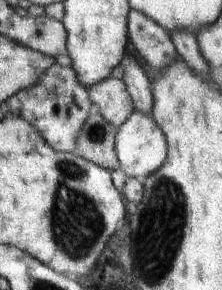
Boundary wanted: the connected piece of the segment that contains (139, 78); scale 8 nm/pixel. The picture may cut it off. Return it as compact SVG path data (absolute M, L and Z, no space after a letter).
M132 56L124 57L124 79L131 97L134 99L135 111L152 115L152 87L144 73L144 69L138 65L138 61Z

